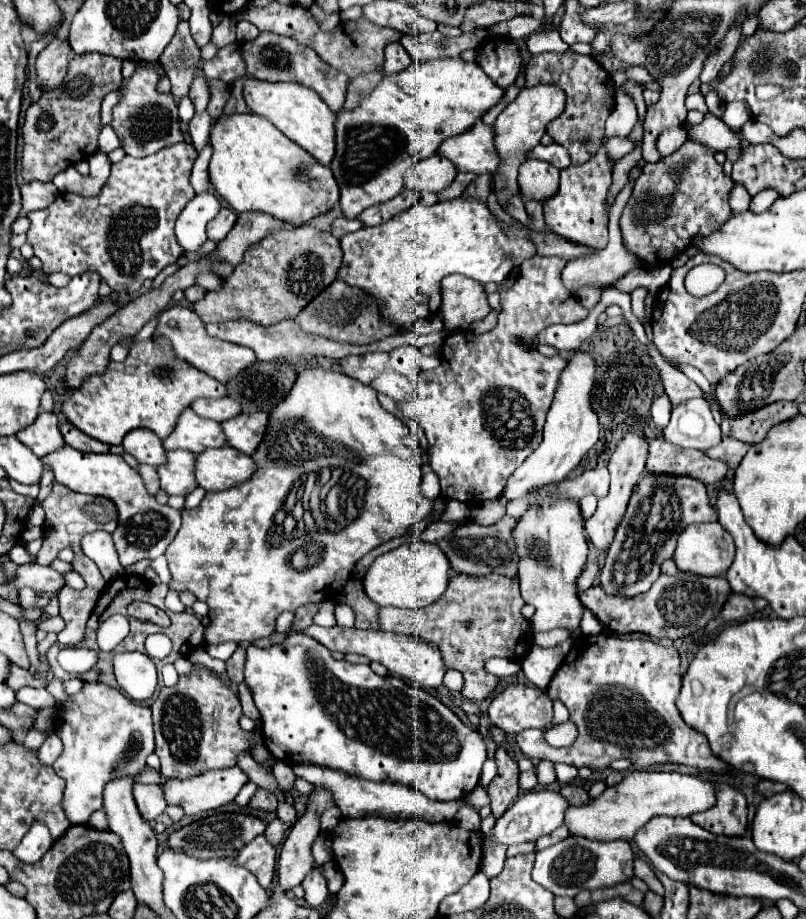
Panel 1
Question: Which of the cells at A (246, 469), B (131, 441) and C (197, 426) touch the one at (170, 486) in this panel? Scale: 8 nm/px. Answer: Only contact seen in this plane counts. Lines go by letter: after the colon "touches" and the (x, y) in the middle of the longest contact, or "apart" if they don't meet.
A: touches (194, 472)
B: touches (166, 460)
C: touches (183, 449)

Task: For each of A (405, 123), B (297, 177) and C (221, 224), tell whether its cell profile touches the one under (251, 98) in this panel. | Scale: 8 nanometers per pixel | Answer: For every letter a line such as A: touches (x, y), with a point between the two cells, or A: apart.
A: touches (334, 139)
B: touches (290, 138)
C: apart

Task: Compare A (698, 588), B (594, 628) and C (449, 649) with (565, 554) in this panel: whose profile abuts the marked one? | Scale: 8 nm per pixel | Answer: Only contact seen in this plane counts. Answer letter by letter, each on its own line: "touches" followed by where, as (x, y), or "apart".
A: touches (580, 600)
B: touches (582, 619)
C: touches (520, 593)

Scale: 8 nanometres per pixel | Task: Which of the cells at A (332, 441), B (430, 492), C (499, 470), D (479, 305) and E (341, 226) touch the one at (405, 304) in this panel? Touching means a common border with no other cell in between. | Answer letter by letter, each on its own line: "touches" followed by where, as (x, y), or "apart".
A: apart
B: apart
C: touches (526, 260)
D: touches (459, 274)
E: touches (351, 231)

